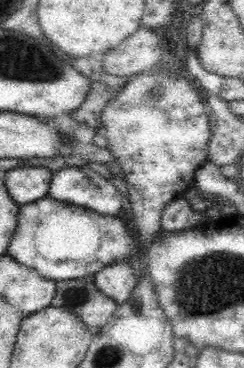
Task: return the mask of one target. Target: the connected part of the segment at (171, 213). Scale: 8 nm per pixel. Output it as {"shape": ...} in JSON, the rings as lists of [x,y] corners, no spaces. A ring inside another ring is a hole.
{"shape":[[[177,198],[170,201],[164,207],[161,215],[161,229],[166,231],[178,231],[194,228],[205,223],[208,219],[206,212],[194,211],[186,198]]]}

